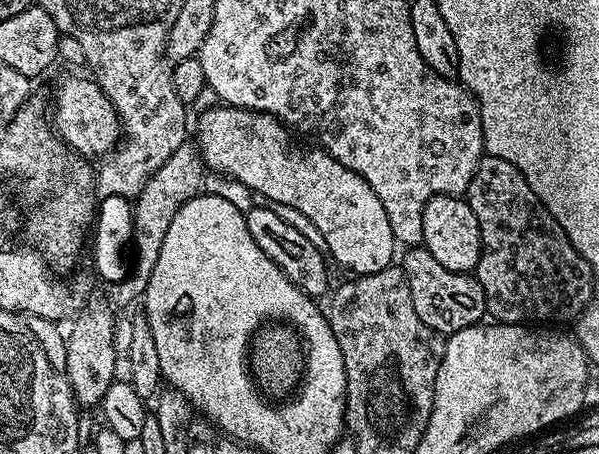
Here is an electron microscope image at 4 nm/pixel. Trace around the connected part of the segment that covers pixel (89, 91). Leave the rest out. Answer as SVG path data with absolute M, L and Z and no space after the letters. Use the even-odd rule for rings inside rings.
M69 74L57 88L57 105L51 108L51 120L57 135L81 156L108 157L122 143L123 129L121 119L107 94L98 86L96 79L80 80L77 74Z

